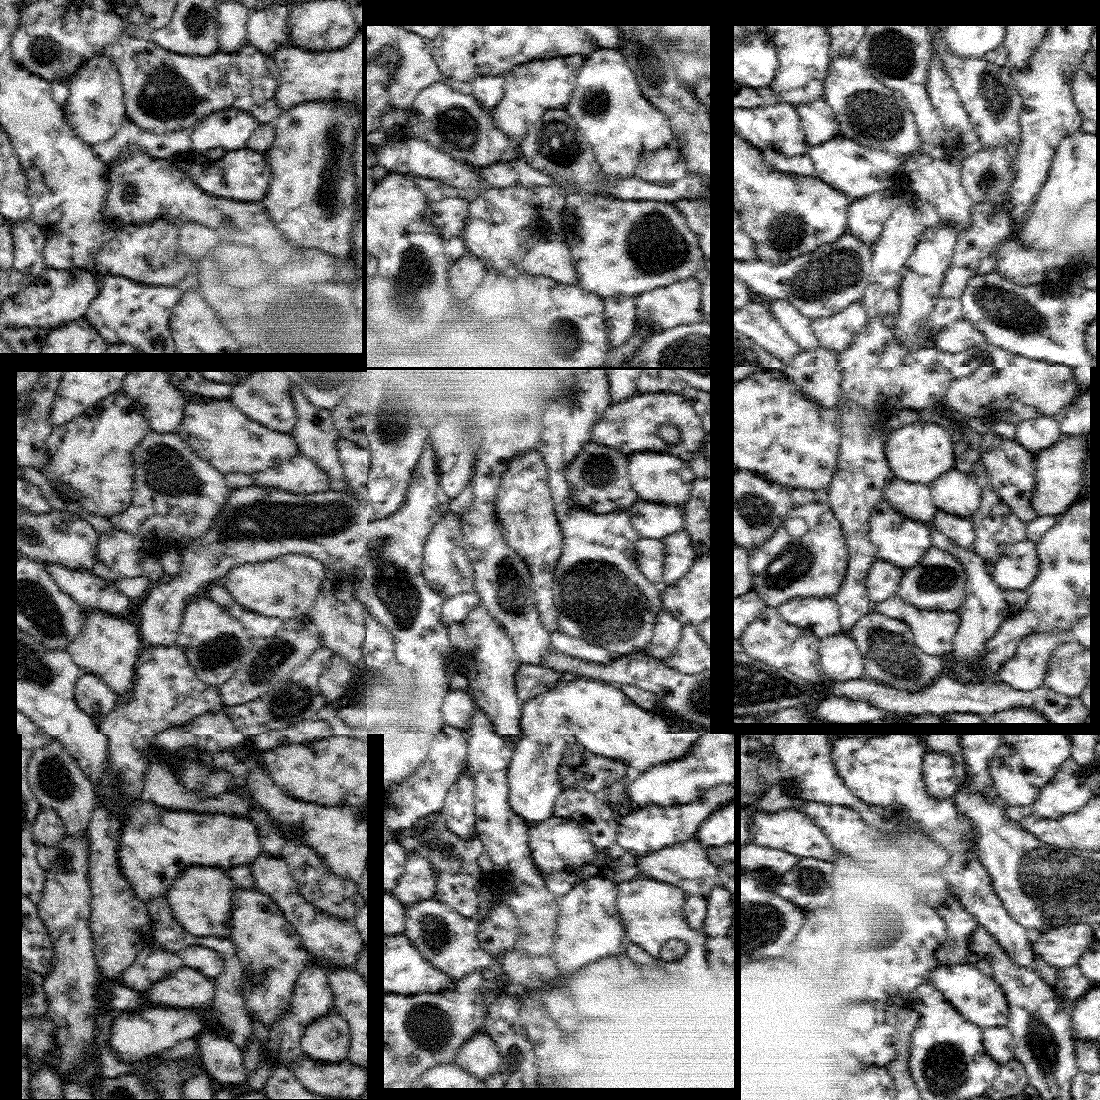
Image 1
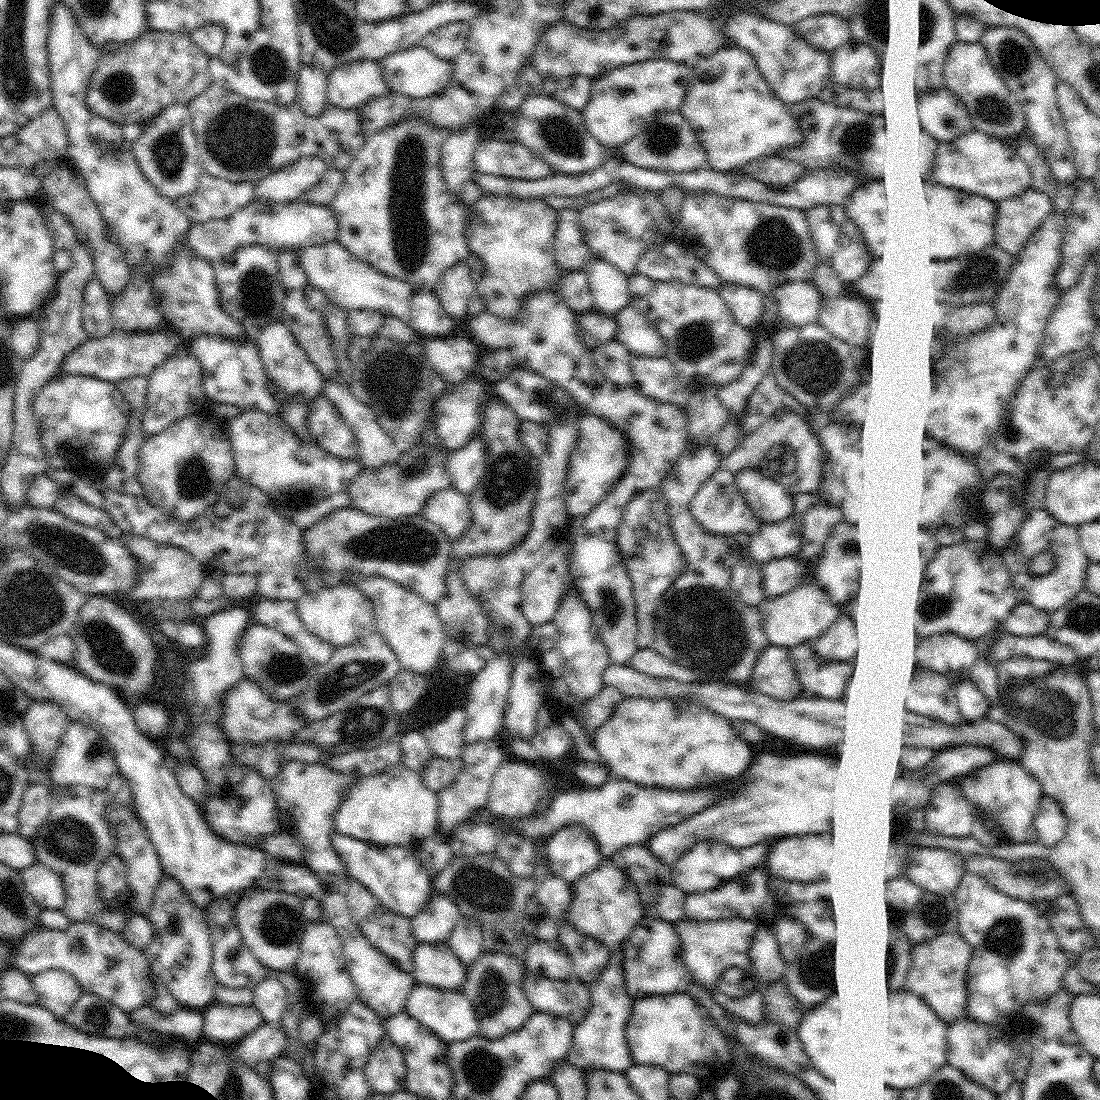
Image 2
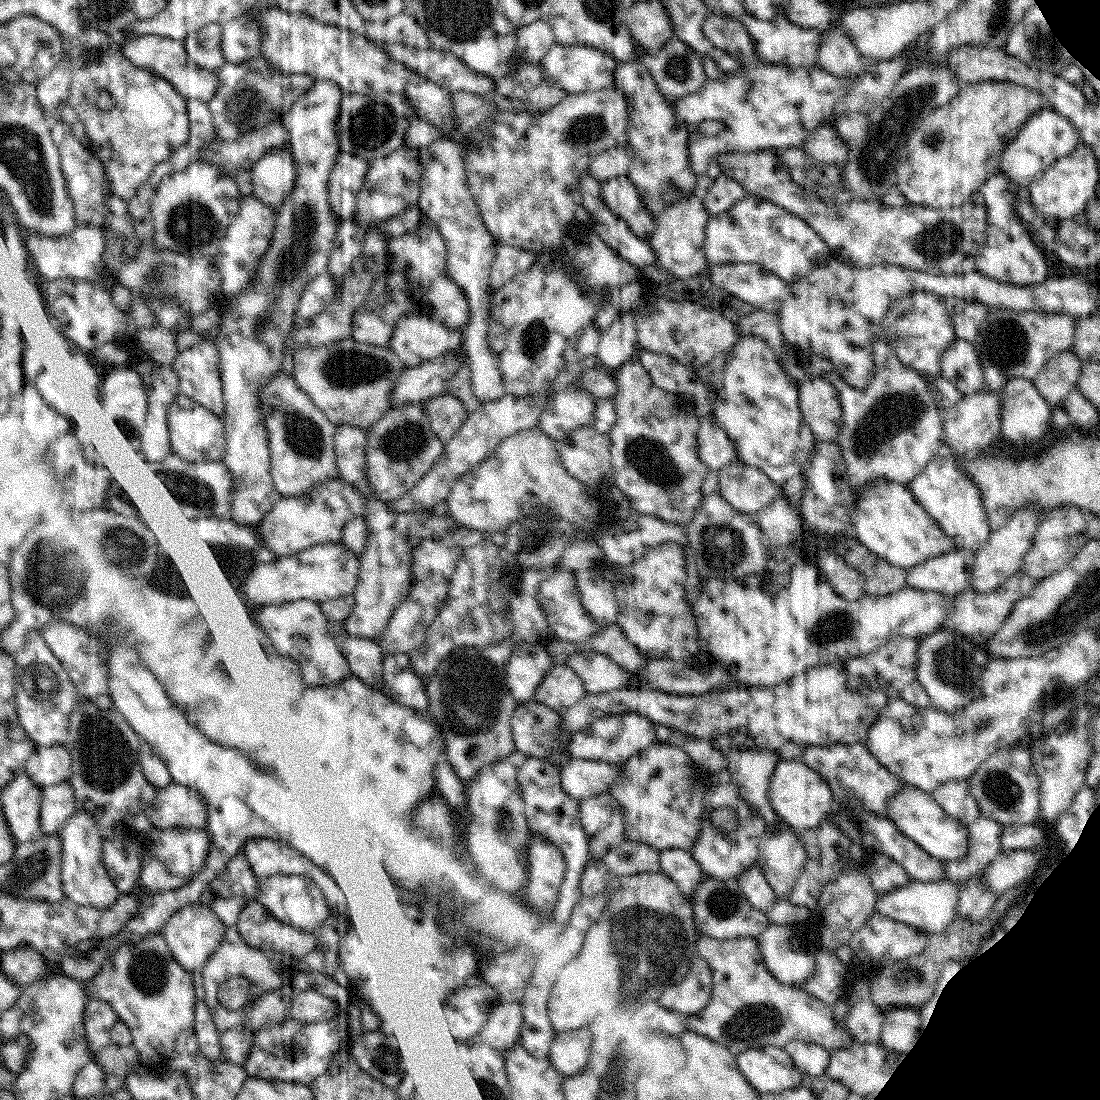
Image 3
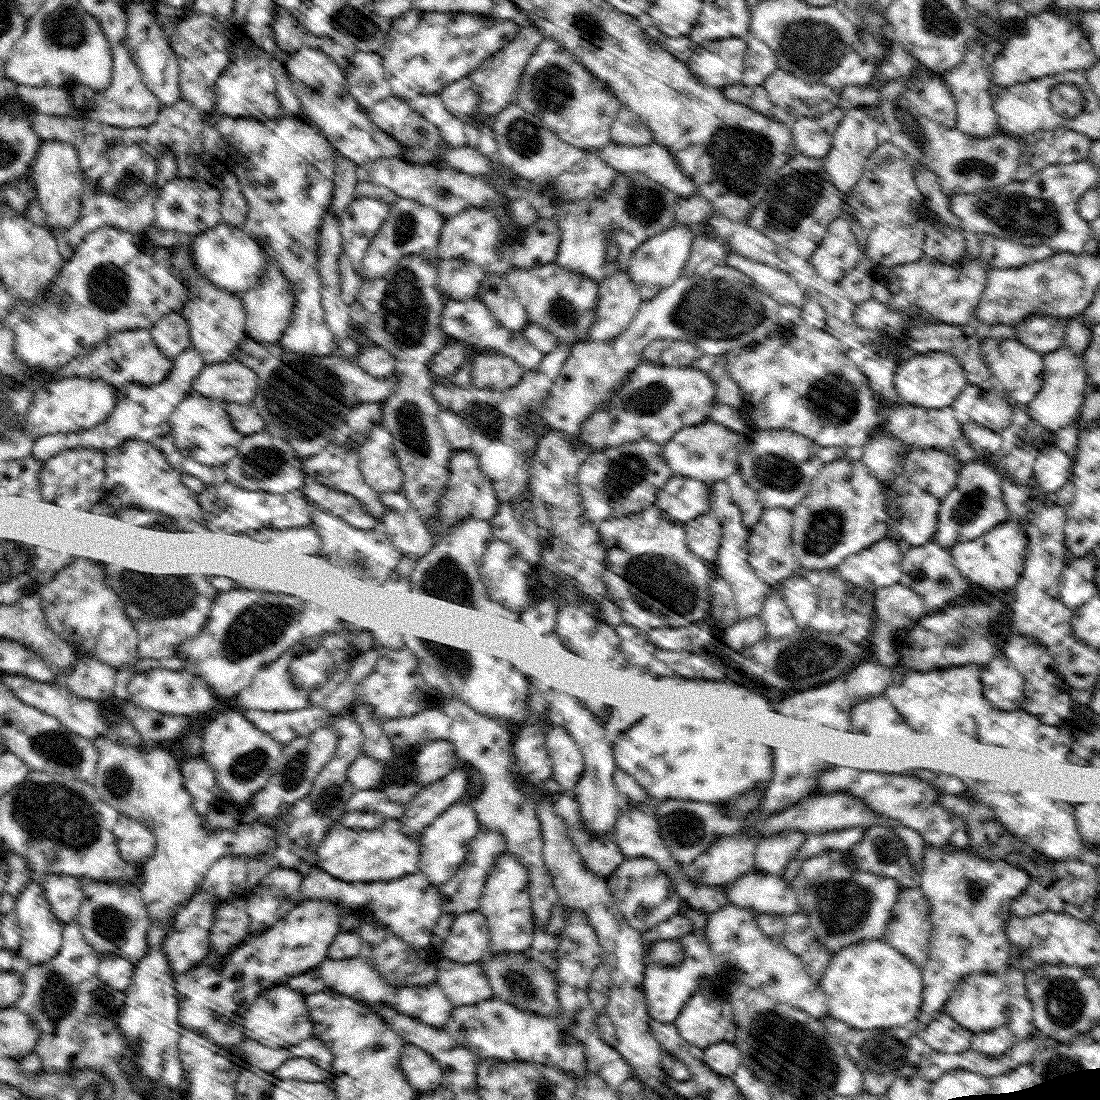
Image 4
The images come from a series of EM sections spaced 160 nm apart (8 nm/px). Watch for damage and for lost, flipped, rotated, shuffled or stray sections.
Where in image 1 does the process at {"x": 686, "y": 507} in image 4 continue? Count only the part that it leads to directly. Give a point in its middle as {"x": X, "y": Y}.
{"x": 652, "y": 521}

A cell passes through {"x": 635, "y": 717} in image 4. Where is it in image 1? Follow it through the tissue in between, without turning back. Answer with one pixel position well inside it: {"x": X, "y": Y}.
{"x": 532, "y": 681}

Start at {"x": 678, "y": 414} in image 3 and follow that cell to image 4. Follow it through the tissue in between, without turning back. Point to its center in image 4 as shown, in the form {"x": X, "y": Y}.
{"x": 566, "y": 304}

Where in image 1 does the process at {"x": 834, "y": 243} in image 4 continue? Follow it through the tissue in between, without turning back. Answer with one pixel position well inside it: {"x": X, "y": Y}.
{"x": 837, "y": 334}

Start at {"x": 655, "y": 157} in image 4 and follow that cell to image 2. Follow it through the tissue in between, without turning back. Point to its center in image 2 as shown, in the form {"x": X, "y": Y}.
{"x": 835, "y": 235}

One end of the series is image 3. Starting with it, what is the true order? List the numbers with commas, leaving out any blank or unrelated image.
3, 2, 1, 4

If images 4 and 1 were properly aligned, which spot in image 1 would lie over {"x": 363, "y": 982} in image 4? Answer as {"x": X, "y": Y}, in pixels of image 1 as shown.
{"x": 280, "y": 896}

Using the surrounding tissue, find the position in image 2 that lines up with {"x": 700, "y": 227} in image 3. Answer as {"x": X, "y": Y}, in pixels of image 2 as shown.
{"x": 572, "y": 129}

